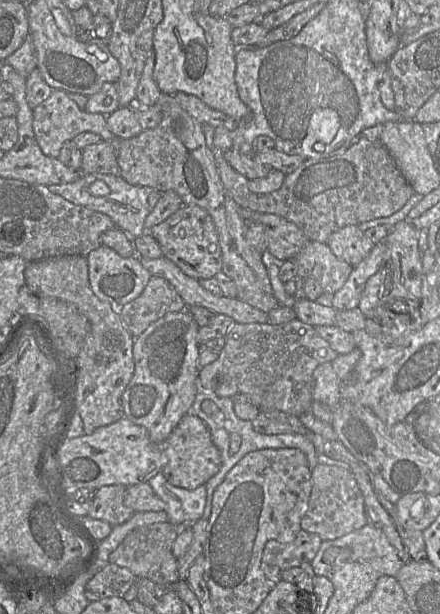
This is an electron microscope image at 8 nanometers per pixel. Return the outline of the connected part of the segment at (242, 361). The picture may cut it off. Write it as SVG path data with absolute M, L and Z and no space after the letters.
M297 318L280 325L234 323L224 337L224 348L214 362L200 368L198 381L219 397L243 394L261 412L281 412L295 417L309 413L314 370L338 356L316 333L315 327Z

